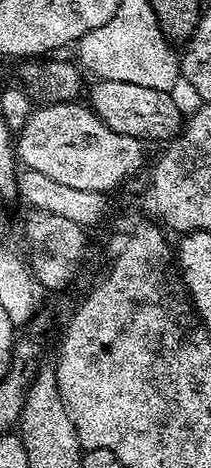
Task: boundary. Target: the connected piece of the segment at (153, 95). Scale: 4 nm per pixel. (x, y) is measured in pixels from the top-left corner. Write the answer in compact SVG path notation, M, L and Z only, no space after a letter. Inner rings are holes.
M98 79L90 87L88 106L108 129L124 133L124 137L136 137L143 141L162 139L169 141L178 136L184 126L184 114L178 108L175 96L169 91L148 89L148 85L132 85L128 81Z

